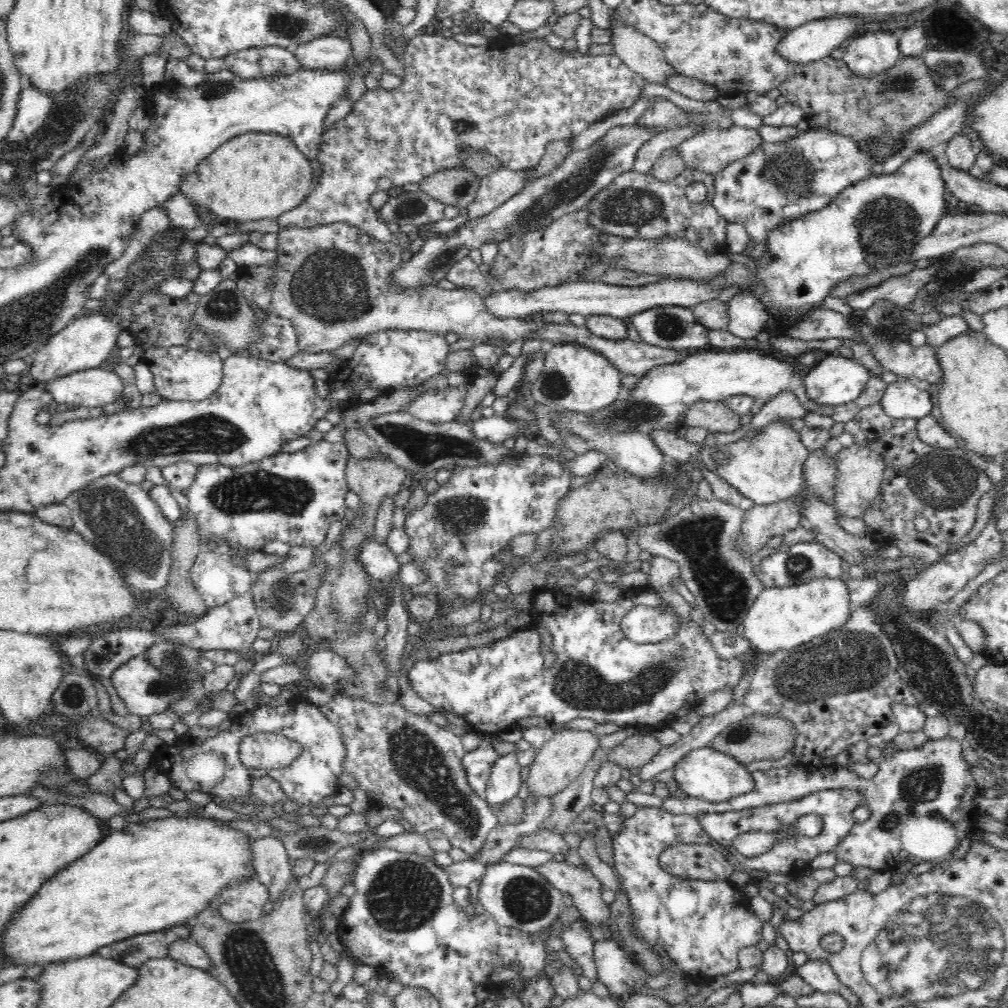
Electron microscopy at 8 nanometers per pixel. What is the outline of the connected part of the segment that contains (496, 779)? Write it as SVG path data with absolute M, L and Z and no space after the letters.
M516 752L496 759L486 784L486 800L490 808L504 805L518 794L518 790L522 788L520 769Z

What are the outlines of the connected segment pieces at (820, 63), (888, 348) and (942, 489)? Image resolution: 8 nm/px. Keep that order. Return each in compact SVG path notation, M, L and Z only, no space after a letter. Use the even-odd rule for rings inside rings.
M828 56L797 65L795 73L782 82L778 90L788 102L804 109L809 129L827 128L853 138L877 158L880 166L900 150L904 134L922 126L950 99L948 93L936 85L922 56L901 56L892 68L868 78L852 72L844 59Z
M878 300L866 308L866 310L853 310L853 316L847 317L850 325L854 325L858 332L854 340L870 344L873 357L878 360L883 370L888 370L902 378L919 378L928 381L931 385L942 382L943 372L938 361L936 361L936 350L929 344L921 347L913 347L908 341L908 334L919 327L905 321L902 312L894 309L893 302Z
M879 402L860 410L852 421L846 423L845 431L854 435L855 442L859 446L866 446L874 453L880 454L886 464L880 494L862 517L866 525L870 527L868 534L881 548L896 546L900 548L903 556L918 558L915 567L921 570L936 564L942 556L953 550L958 540L962 540L974 528L980 497L988 490L992 490L993 482L986 475L986 471L974 466L974 462L966 458L966 451L962 446L940 449L938 446L926 445L922 442L917 434L918 422L919 420L914 418L891 418L886 415ZM917 516L926 518L926 522L930 523L929 529L922 532L916 530L914 520Z

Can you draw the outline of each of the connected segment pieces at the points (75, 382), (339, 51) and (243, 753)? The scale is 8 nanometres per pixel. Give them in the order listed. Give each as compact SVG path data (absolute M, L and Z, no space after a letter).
M100 367L56 377L43 385L58 406L96 408L122 399L123 380L112 370Z
M339 33L314 38L314 41L291 50L301 68L308 70L336 70L347 65L353 58L352 44Z
M273 732L244 736L238 748L242 765L251 769L284 768L301 752L302 747L298 743Z

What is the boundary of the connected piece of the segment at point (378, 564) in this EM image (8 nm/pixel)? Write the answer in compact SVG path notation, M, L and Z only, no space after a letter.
M368 540L362 542L357 561L361 562L370 579L385 581L399 576L401 565L396 555L385 543Z

